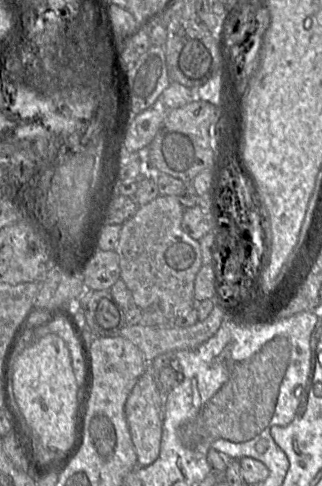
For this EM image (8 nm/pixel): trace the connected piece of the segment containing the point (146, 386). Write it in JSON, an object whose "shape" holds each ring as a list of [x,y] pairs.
{"shape":[[[146,366],[145,372],[138,379],[125,404],[125,416],[131,440],[137,455],[138,465],[151,465],[160,454],[160,443],[164,420],[164,396],[153,376],[153,369]]]}

